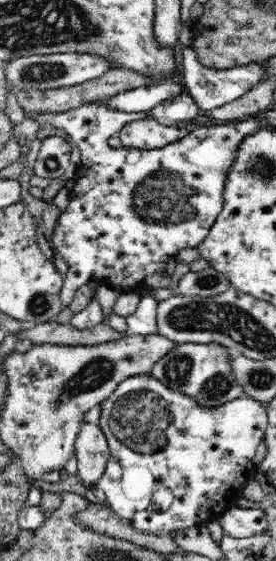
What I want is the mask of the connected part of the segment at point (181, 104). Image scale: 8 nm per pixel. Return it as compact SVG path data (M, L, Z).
M182 91L182 94L176 98L155 105L151 111L147 111L147 116L155 118L158 123L166 127L176 127L177 123L197 118L199 113L198 105L191 97L191 94Z

